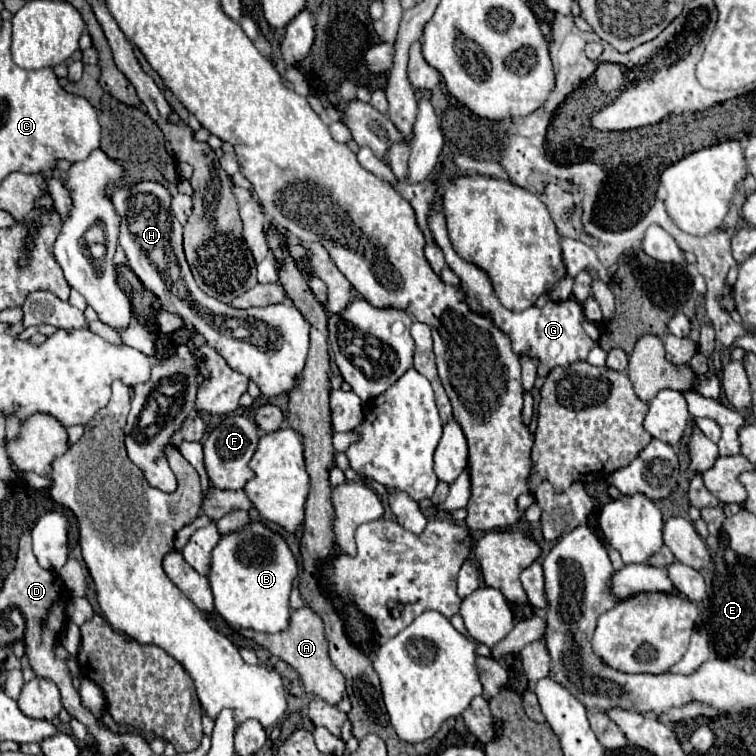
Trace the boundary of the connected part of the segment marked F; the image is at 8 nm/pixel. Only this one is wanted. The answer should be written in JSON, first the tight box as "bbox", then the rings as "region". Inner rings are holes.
{"bbox":[203,415,259,491],"region":[[[227,415],[219,427],[215,427],[207,443],[203,445],[205,451],[205,469],[209,479],[215,483],[217,489],[229,489],[229,491],[239,491],[245,487],[249,479],[255,477],[255,473],[249,469],[251,455],[255,453],[255,447],[259,443],[259,427],[255,425],[253,419],[245,415]]]}

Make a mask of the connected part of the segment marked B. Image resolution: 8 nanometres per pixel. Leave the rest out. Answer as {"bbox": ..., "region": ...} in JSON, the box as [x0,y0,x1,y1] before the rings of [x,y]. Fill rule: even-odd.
{"bbox":[209,521,299,633],"region":[[[249,521],[243,529],[221,535],[211,553],[209,587],[217,613],[231,625],[265,633],[287,629],[291,607],[289,595],[299,567],[283,535],[271,531],[261,521]]]}

